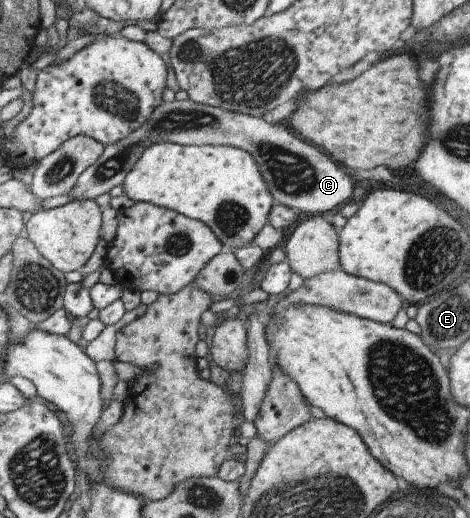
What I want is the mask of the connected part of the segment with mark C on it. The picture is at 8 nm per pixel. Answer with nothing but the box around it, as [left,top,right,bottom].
[70,102,356,215]

